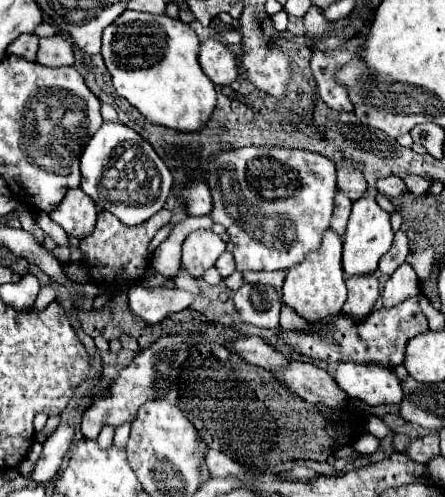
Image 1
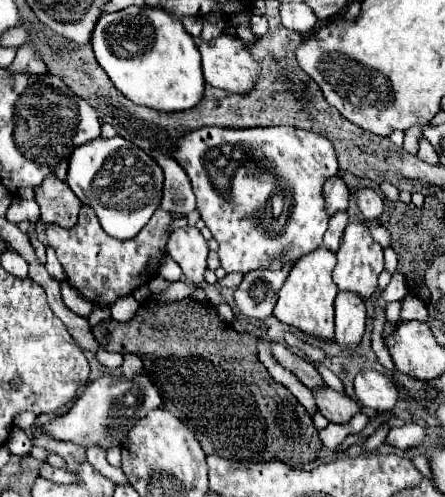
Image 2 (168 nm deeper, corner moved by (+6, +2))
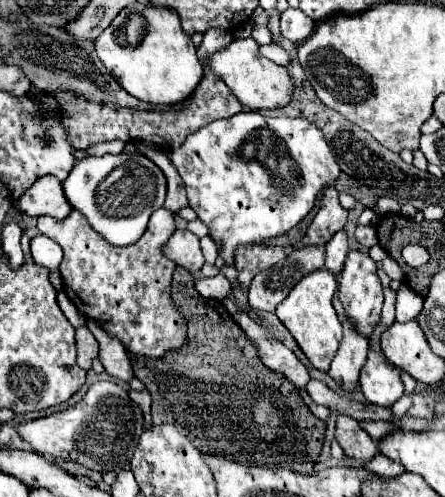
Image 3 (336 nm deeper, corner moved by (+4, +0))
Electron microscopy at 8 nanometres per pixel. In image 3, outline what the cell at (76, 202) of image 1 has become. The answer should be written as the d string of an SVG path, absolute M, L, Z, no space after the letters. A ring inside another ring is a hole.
M43 176L39 178L17 202L17 208L21 208L29 216L51 216L55 220L65 220L67 214L73 210L69 200L63 194L63 186L55 176Z

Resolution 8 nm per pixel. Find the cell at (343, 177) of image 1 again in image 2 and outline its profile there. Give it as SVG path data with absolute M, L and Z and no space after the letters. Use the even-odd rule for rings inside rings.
M337 176L329 178L323 186L323 196L325 196L325 210L329 212L329 216L333 216L335 212L347 210L349 190L341 178L337 178Z

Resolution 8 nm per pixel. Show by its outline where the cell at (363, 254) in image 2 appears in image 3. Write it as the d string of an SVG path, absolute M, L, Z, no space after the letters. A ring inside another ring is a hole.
M351 250L347 254L345 266L339 274L339 300L347 310L347 316L351 316L353 326L357 326L357 330L363 336L369 336L381 316L381 306L383 306L383 288L377 276L377 264L369 254L359 250Z

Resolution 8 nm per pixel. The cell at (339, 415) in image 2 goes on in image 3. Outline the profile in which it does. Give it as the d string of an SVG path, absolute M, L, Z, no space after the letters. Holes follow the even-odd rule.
M337 416L337 430L335 438L345 450L349 458L357 460L369 460L377 452L377 444L371 440L371 436L359 426L359 422L351 416Z

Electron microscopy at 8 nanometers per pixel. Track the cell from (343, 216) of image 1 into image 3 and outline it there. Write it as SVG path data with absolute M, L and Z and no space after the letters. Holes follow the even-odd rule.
M339 230L333 234L333 238L325 246L325 268L337 274L343 268L345 256L347 256L347 232Z

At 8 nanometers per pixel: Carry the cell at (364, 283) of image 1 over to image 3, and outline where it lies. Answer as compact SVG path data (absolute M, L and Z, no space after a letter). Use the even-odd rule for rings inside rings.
M337 296L333 300L333 306L343 324L343 338L341 338L339 350L331 362L329 374L345 390L353 390L359 380L359 370L363 368L363 364L367 360L369 344L367 344L367 338L363 334L359 334L355 326L351 326L351 318L345 314L345 308L341 306Z

